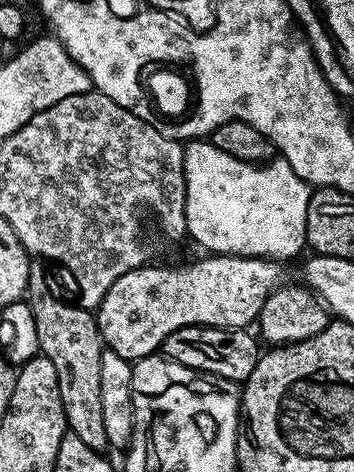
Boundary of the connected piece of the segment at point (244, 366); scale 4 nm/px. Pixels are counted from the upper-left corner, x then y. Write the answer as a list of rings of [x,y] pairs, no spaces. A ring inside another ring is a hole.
[[[190,325],[173,331],[173,335],[165,338],[161,353],[171,361],[181,363],[190,369],[242,383],[251,374],[253,367],[257,367],[261,356],[258,344],[260,345],[260,342],[256,334],[247,329],[218,329],[212,325]]]

